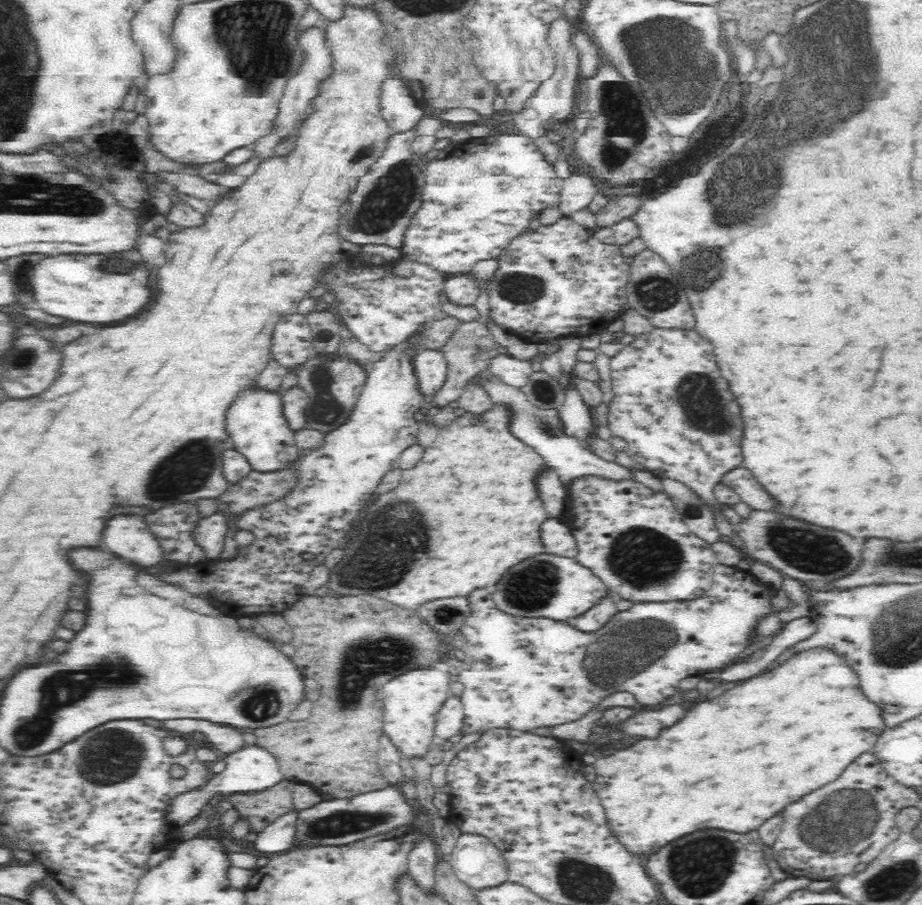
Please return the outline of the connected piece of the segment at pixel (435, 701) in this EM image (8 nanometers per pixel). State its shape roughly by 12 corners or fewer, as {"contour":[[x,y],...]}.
{"contour":[[422,668],[380,688],[382,730],[404,764],[436,744],[451,674]]}

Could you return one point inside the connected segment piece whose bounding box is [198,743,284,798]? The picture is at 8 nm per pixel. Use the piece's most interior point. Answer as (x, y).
(250, 770)

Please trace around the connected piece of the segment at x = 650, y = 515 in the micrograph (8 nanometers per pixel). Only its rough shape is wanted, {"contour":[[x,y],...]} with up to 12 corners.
{"contour":[[572,477],[575,561],[630,602],[704,596],[708,541],[661,490]]}

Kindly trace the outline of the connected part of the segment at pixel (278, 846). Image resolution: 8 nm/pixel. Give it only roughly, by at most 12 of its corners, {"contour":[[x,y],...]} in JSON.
{"contour":[[277,816],[250,841],[253,854],[288,850],[293,816]]}

